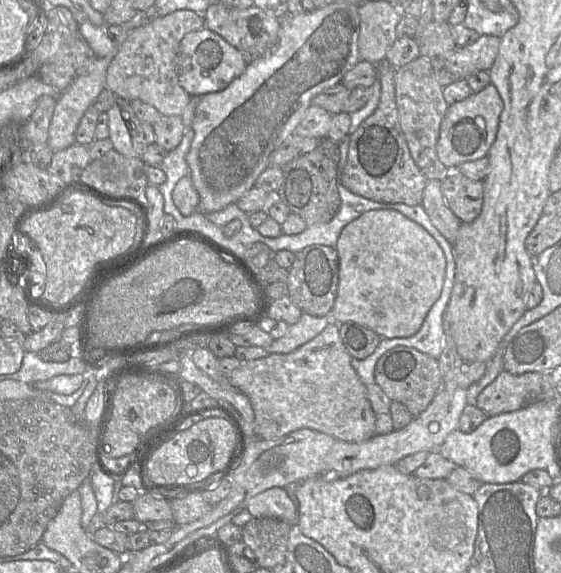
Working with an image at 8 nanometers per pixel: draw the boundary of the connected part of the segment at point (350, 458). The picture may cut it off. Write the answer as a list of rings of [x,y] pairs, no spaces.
[[[444,387],[430,405],[404,428],[385,435],[375,435],[361,443],[337,441],[324,457],[321,476],[343,478],[361,470],[395,465],[400,459],[417,452],[438,452],[447,435],[458,429],[460,416],[467,404],[466,389],[456,388],[454,391],[448,391]]]

